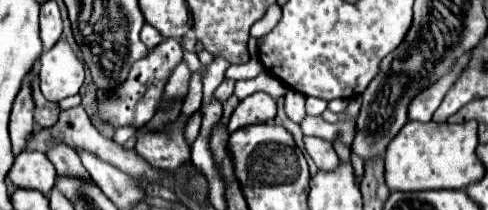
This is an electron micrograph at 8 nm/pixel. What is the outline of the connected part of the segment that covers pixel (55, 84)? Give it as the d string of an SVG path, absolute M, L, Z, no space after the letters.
M60 39L52 49L44 51L40 57L40 89L48 101L60 101L64 97L76 95L84 83L84 63L76 57L68 41Z

